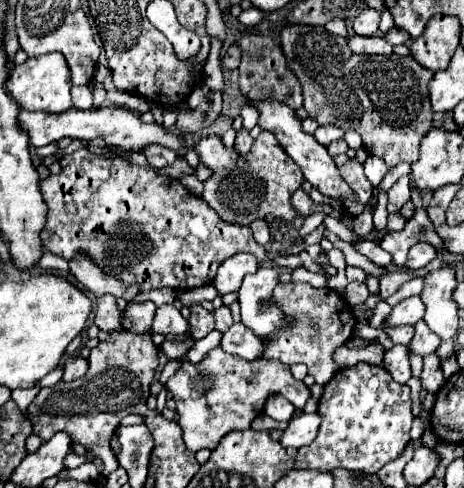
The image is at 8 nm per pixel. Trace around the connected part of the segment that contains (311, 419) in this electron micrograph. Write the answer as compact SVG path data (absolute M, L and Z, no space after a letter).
M300 412L290 420L290 426L284 430L280 444L284 448L288 448L288 446L294 446L294 448L306 446L316 438L318 428L320 428L320 416L318 414Z

